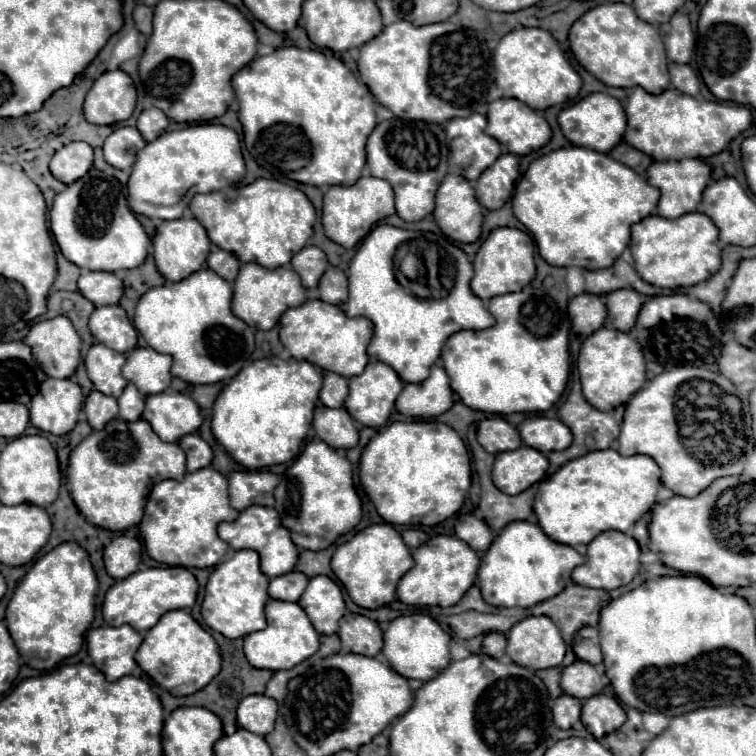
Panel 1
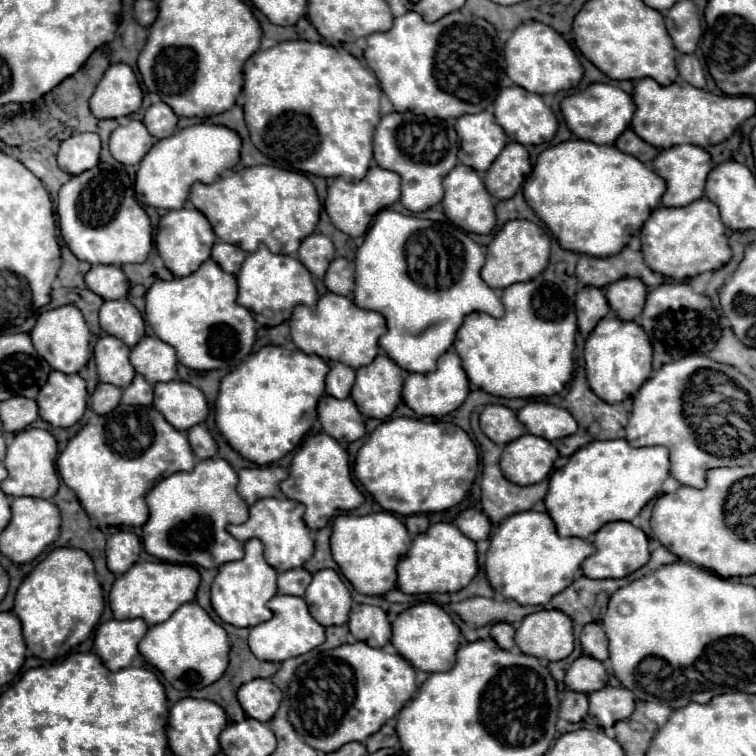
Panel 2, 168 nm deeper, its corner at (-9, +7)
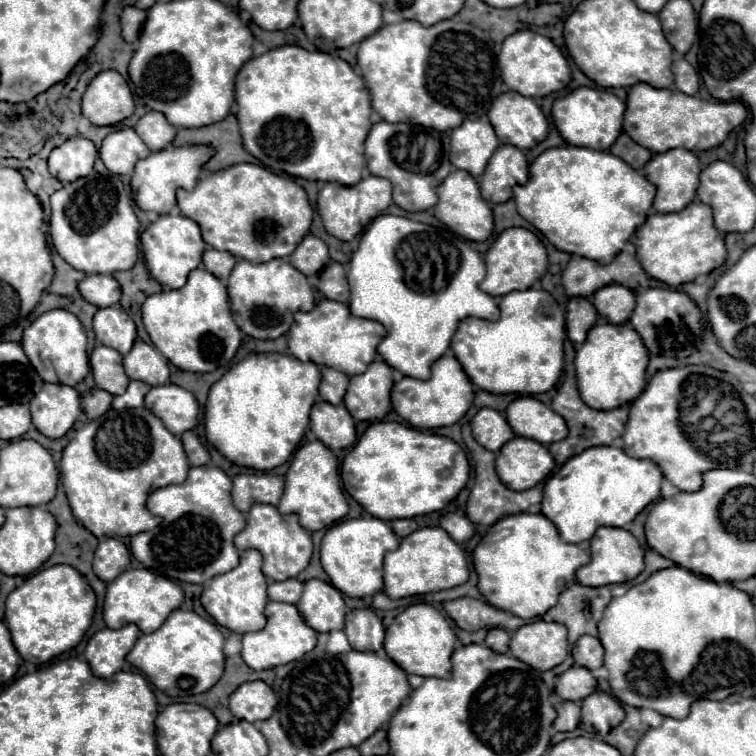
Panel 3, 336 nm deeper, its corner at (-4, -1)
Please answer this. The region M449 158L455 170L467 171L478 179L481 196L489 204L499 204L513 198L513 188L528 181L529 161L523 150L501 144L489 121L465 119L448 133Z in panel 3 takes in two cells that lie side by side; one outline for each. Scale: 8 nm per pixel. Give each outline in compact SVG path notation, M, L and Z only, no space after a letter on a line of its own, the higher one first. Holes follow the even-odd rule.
M465 119L448 133L449 158L455 170L467 171L475 179L483 175L492 154L501 145L489 121Z
M501 144L492 154L479 182L481 196L489 204L513 198L513 188L528 181L529 161L523 150Z

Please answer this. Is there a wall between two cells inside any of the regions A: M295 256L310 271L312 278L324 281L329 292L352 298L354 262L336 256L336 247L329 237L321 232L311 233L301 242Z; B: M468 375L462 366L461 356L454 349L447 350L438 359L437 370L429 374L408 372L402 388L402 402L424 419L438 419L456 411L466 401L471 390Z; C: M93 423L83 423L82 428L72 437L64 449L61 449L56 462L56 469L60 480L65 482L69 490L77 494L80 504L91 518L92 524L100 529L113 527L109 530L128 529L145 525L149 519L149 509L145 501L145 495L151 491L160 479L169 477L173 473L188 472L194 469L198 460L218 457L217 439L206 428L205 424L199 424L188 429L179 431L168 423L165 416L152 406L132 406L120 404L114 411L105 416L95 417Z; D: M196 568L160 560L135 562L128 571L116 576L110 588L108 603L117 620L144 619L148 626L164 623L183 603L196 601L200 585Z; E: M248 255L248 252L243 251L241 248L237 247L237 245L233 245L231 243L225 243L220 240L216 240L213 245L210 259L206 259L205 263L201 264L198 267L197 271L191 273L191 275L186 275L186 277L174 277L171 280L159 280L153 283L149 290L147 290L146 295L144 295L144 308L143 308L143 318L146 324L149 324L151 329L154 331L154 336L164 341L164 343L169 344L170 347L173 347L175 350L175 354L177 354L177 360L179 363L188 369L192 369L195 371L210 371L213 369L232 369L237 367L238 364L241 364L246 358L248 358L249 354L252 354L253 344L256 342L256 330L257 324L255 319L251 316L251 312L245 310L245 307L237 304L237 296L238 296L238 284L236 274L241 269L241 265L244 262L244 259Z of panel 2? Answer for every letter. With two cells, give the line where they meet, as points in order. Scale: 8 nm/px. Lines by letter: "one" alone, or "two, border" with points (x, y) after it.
A: two, border (336, 256), (326, 268), (323, 280)
B: one
C: two, border (186, 431), (188, 443), (197, 460)
D: one
E: two, border (210, 259), (226, 272), (235, 275)

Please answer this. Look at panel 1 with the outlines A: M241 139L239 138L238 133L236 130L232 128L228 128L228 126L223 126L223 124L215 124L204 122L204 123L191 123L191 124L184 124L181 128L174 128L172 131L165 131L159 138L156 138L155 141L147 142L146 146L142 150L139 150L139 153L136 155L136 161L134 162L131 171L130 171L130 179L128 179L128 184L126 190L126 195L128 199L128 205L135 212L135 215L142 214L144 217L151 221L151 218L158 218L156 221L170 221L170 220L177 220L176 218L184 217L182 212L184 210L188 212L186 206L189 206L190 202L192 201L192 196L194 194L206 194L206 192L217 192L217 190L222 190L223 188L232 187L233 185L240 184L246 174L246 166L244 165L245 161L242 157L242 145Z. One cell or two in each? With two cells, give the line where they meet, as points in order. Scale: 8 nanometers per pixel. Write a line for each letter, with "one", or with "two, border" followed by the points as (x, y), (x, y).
A: one

